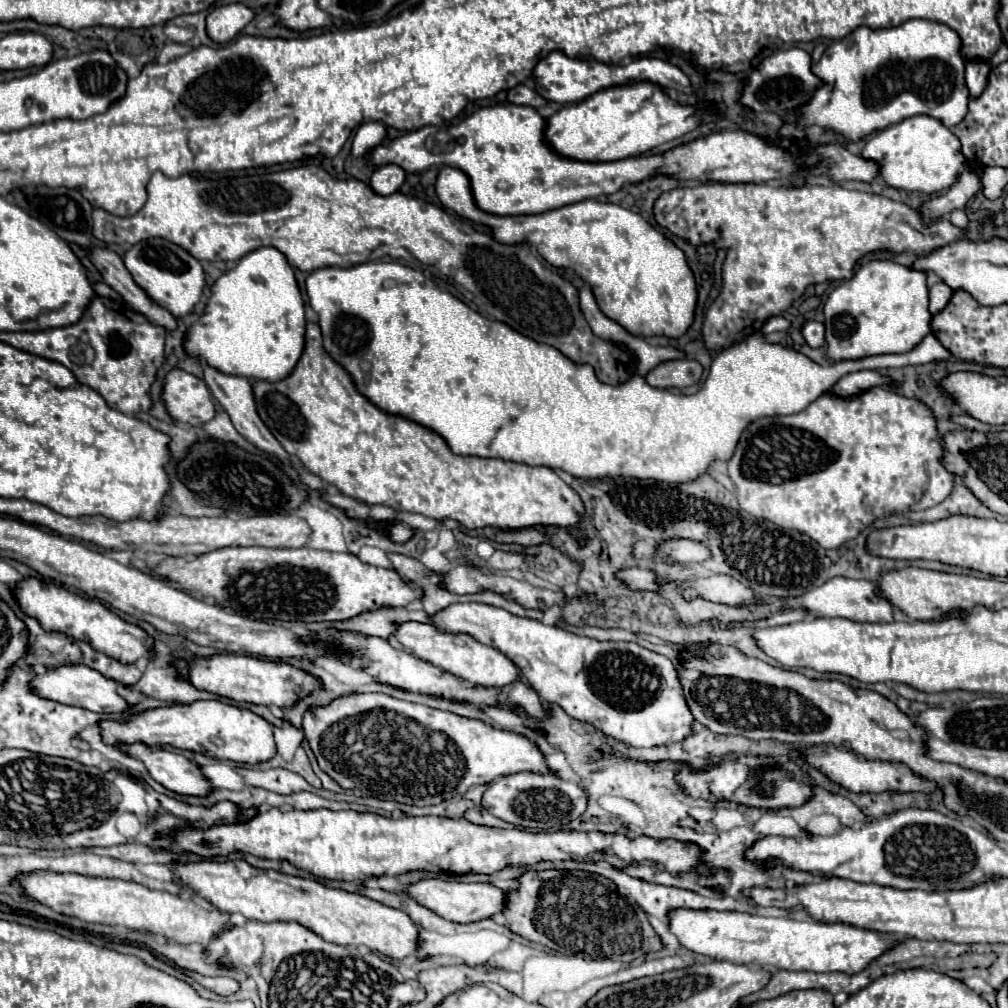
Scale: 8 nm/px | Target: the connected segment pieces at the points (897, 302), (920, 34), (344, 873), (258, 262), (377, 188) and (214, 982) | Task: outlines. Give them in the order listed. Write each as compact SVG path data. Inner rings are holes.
M872 260L862 264L856 274L840 284L824 304L826 316L826 348L828 358L844 360L844 358L864 358L878 354L902 354L910 352L928 332L928 322L932 314L928 312L928 274L920 270L912 270L912 266L902 266L892 260Z
M908 20L908 22L904 22L902 26L898 26L898 28L888 28L888 30L856 28L856 30L852 30L852 34L848 34L846 38L842 38L842 40L830 44L830 46L826 48L826 52L822 54L820 62L816 62L816 64L812 66L812 72L814 72L818 78L822 78L824 84L816 90L814 98L812 98L806 106L800 108L800 112L798 112L798 126L792 128L792 126L790 126L790 118L784 118L786 126L780 128L778 136L782 138L782 146L790 148L790 150L796 154L796 150L792 148L792 140L804 138L804 130L802 130L802 128L808 126L808 124L818 124L818 126L822 126L822 128L830 128L830 130L834 130L834 132L846 136L848 140L860 140L860 138L868 136L872 130L886 128L886 126L890 126L890 124L896 124L896 122L904 120L904 118L910 118L910 116L916 116L916 114L928 114L928 116L932 116L932 118L938 118L944 126L952 128L952 126L956 126L958 122L962 122L964 116L966 116L966 112L968 112L968 98L970 98L970 92L968 92L966 82L964 82L964 68L966 68L966 62L964 62L964 58L962 58L962 54L960 54L960 36L958 36L954 30L950 30L948 26L940 24L940 22L932 22L932 20Z
M270 808L258 812L246 824L222 824L208 830L186 828L178 830L170 838L168 850L194 852L202 858L226 858L232 852L248 852L258 858L288 860L296 868L308 870L318 878L328 880L356 880L364 882L378 876L400 876L412 870L446 872L446 874L494 874L506 866L532 866L536 862L576 860L576 862L598 862L606 860L618 870L628 866L652 866L656 872L670 872L672 876L698 874L712 876L714 872L700 858L700 846L694 842L676 842L670 838L658 840L648 836L628 838L624 834L604 832L528 832L520 828L500 830L490 826L478 826L468 820L452 820L440 816L422 818L384 818L378 814L358 812L332 812L332 810L292 810L280 812Z
M258 248L246 254L236 264L236 268L226 270L210 286L210 298L204 306L204 314L186 330L184 352L190 358L204 360L208 366L216 368L222 374L278 382L292 372L292 366L296 366L304 350L304 330L304 304L294 278L294 270L290 268L286 256L276 248Z
M388 164L388 166L382 166L382 168L376 168L372 178L370 178L370 186L374 192L382 194L382 196L388 196L388 194L394 194L402 182L404 182L406 174L400 166L396 164Z
M192 972L192 978L196 978L202 986L206 986L208 990L212 990L216 994L222 994L222 996L230 996L240 988L240 984L236 980L226 978L226 976L214 976L212 978L212 976L202 976L198 972Z

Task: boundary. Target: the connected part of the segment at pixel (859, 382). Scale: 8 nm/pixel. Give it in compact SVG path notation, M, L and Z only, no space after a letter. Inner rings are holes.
M858 370L858 372L852 372L852 374L846 374L842 376L832 388L830 392L836 394L836 396L854 396L854 394L860 394L872 386L882 386L890 382L890 378L882 376L880 372L874 372L874 370Z

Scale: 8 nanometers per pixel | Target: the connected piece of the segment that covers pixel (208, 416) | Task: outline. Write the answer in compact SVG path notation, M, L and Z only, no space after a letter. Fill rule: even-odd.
M172 368L166 374L162 400L168 414L178 424L198 426L212 420L216 414L208 386L180 368Z

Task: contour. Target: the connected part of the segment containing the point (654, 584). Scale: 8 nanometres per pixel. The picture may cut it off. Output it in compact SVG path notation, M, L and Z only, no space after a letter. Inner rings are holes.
M632 566L632 568L618 570L616 576L624 582L624 586L628 590L634 590L634 592L660 592L660 588L662 588L662 584L658 582L658 576L652 568Z

